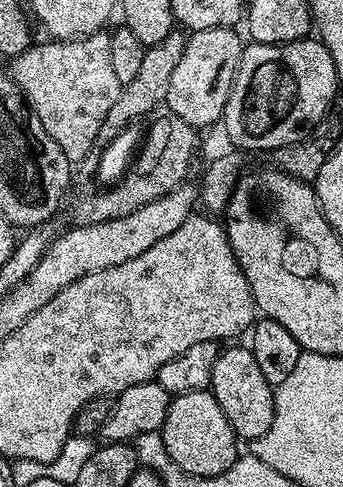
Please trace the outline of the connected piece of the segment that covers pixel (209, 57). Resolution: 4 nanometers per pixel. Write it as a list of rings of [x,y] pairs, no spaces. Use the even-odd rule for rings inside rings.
[[[214,27],[192,31],[187,35],[185,53],[181,53],[181,61],[177,61],[169,81],[165,107],[166,110],[177,113],[177,117],[181,117],[181,121],[191,127],[211,127],[222,120],[245,46],[244,40],[239,40],[237,32],[229,27]]]

